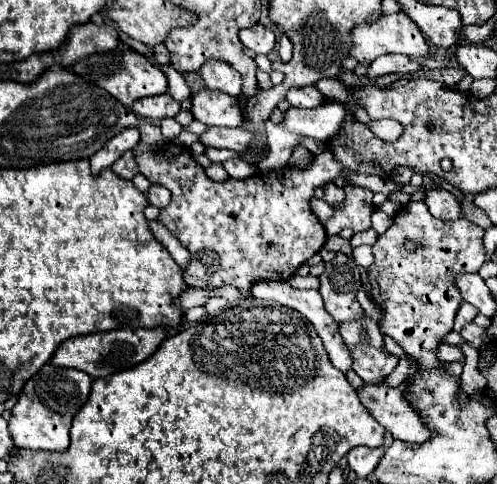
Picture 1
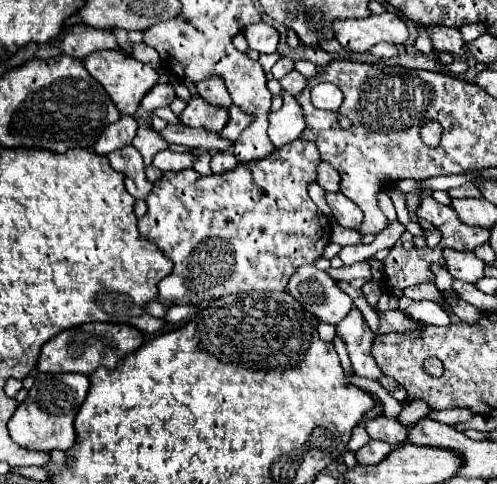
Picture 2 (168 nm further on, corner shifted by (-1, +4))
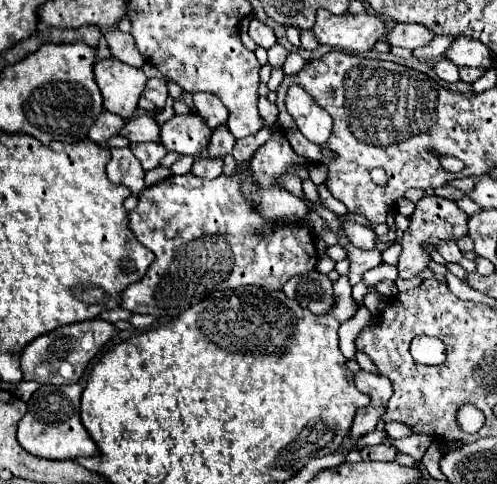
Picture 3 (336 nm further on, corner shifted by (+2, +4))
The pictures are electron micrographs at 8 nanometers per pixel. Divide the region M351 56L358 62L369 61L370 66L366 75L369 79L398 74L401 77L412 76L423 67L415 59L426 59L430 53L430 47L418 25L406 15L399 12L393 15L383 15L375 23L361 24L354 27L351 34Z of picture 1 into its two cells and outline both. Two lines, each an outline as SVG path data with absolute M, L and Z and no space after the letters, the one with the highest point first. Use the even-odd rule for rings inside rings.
M403 12L394 13L393 15L382 14L382 17L375 23L358 25L354 27L351 37L352 47L350 53L358 62L371 62L386 54L407 55L408 58L414 60L426 59L430 53L430 47L426 43L427 38L422 34L418 25Z
M386 54L371 61L366 75L369 79L376 79L390 74L408 77L422 68L416 60L408 58L407 55Z

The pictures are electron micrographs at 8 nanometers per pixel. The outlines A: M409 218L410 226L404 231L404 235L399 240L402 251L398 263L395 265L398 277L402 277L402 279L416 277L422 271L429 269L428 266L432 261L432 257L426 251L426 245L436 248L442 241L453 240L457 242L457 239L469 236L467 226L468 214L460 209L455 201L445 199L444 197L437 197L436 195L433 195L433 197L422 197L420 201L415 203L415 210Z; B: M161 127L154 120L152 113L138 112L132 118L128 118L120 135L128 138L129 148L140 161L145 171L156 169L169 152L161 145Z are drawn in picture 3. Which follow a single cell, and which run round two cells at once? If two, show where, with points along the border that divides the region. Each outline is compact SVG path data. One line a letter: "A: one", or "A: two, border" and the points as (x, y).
A: one
B: two, border (131, 142), (153, 141), (160, 143)

